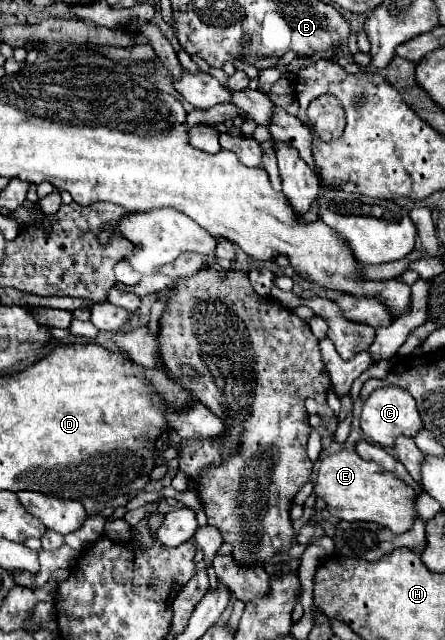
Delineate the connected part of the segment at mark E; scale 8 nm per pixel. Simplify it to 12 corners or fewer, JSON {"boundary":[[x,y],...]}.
{"boundary":[[355,451],[321,459],[315,493],[343,521],[405,533],[417,495]]}

